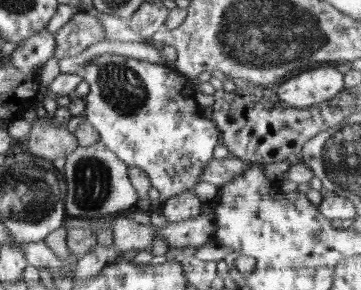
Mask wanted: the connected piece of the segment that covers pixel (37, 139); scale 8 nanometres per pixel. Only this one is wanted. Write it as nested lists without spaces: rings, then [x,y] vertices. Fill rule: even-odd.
[[[39,118],[31,125],[29,137],[25,139],[23,146],[27,153],[53,162],[58,157],[66,158],[75,151],[78,139],[67,129],[59,125],[47,126]]]

